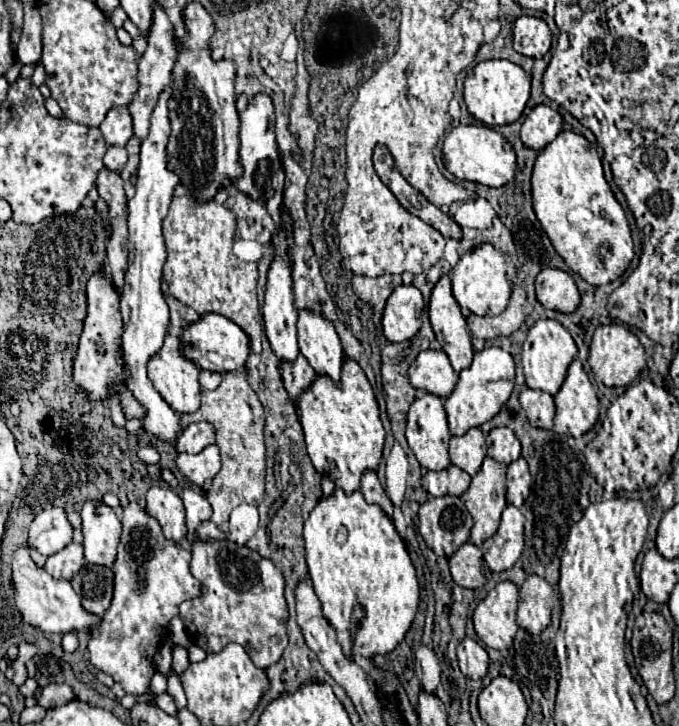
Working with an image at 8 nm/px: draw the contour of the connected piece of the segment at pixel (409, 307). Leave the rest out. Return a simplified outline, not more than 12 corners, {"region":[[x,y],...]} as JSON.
{"region":[[400,285],[386,301],[382,331],[402,343],[422,327],[422,293]]}

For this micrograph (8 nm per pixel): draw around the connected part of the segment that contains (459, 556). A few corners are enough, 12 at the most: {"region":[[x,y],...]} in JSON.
{"region":[[466,541],[450,557],[456,585],[486,585],[482,551]]}

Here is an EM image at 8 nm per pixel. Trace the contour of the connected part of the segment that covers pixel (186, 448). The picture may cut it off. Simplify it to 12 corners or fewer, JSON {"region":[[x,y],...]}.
{"region":[[190,423],[178,437],[178,453],[200,453],[212,445],[212,423]]}

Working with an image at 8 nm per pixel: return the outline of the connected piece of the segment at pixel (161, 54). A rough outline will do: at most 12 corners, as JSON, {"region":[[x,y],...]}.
{"region":[[152,7],[138,63],[134,133],[144,139],[162,89],[172,83],[178,45],[166,11]]}

